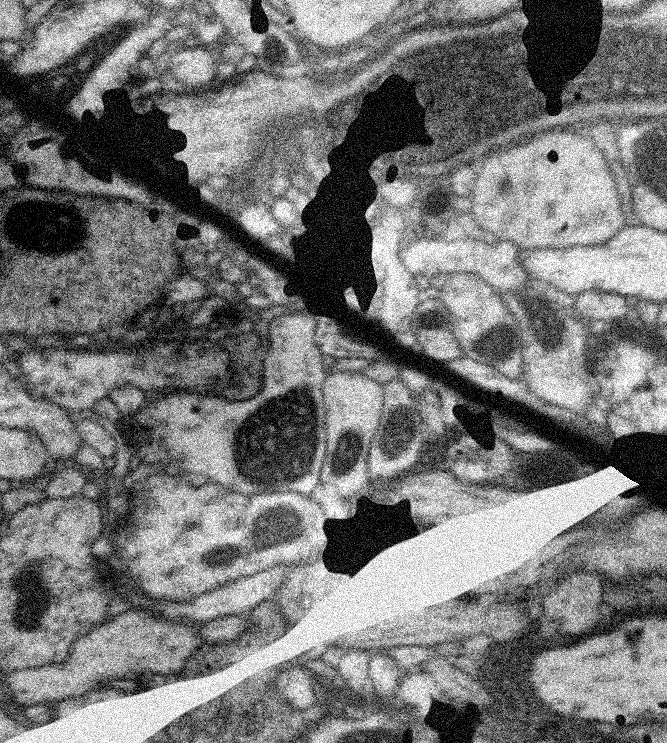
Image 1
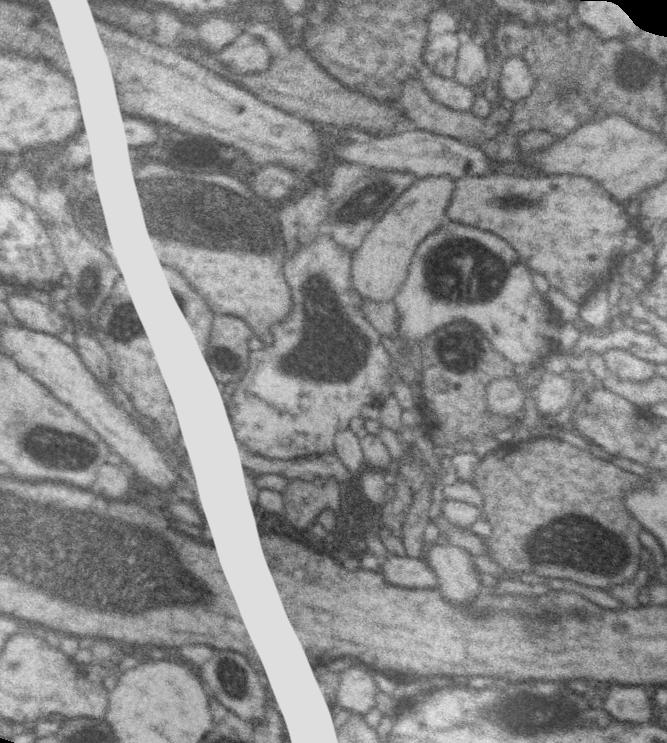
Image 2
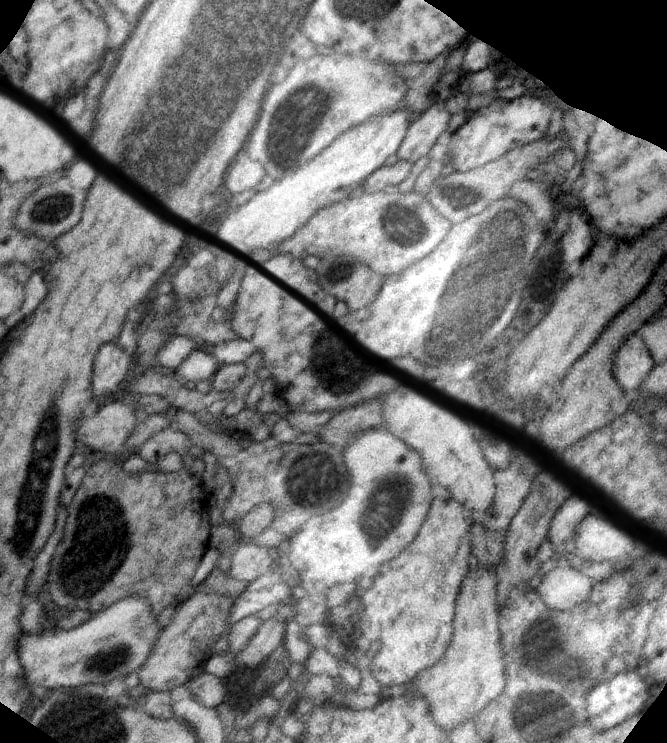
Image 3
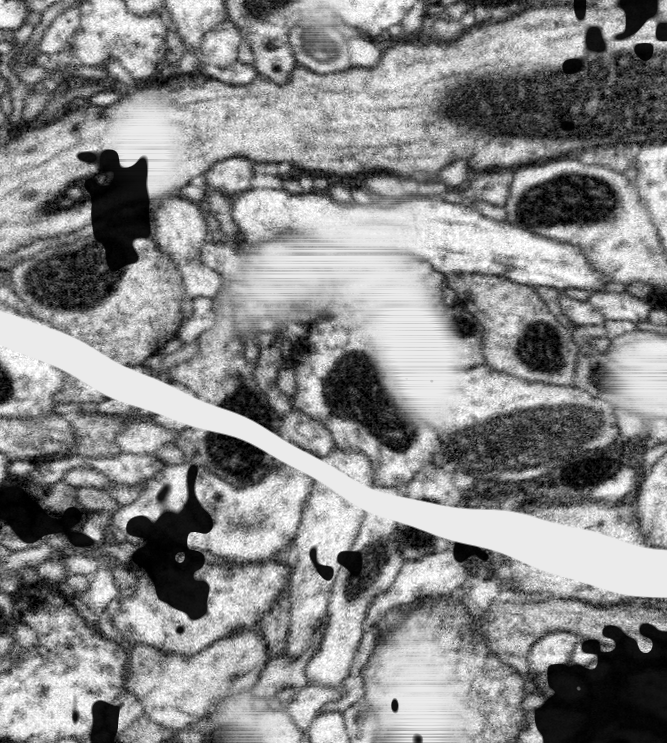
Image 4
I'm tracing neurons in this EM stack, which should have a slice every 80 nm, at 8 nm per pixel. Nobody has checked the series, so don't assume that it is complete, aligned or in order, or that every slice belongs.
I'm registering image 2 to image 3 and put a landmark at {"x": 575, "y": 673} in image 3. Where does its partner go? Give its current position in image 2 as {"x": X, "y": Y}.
{"x": 586, "y": 47}

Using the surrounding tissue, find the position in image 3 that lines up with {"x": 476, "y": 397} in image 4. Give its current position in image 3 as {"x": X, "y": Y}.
{"x": 409, "y": 309}

